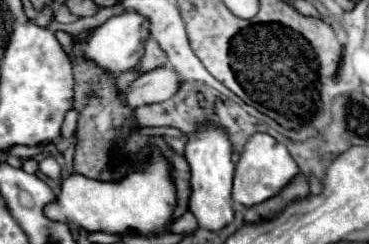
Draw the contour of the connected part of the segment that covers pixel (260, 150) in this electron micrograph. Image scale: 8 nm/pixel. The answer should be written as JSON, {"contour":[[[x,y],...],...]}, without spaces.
{"contour":[[[255,133],[249,139],[249,143],[237,163],[237,171],[235,171],[235,179],[233,179],[233,201],[241,203],[245,207],[263,203],[263,201],[275,197],[275,193],[279,193],[285,185],[289,185],[297,175],[299,175],[299,167],[293,161],[293,157],[289,155],[287,147],[277,143],[271,135]]]}

